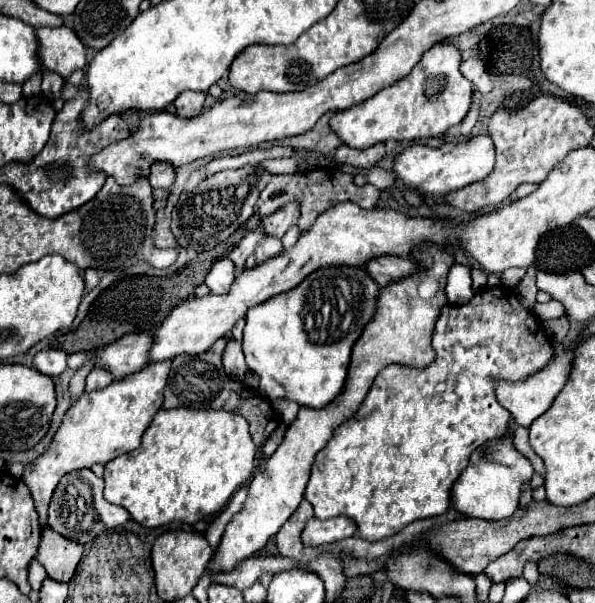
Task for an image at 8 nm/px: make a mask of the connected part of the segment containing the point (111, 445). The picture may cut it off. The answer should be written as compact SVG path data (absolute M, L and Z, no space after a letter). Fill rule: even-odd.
M171 361L147 365L141 371L133 373L131 377L125 377L123 381L113 381L113 385L101 391L83 393L69 407L51 445L45 449L43 455L31 461L21 475L21 481L33 493L35 509L39 513L43 529L47 529L47 505L51 501L51 493L55 491L55 485L65 473L91 467L95 463L105 465L107 461L139 447L145 429L149 427L155 413L161 409L169 369Z

